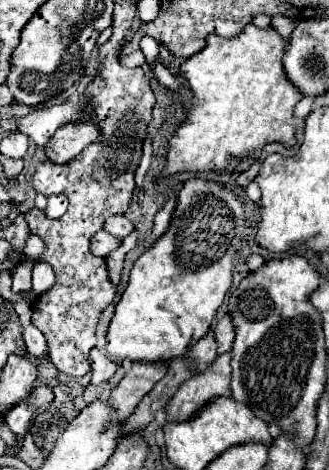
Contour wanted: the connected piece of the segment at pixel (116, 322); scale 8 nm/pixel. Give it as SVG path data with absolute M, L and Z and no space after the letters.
M187 179L179 191L177 207L169 229L135 261L129 285L115 307L107 331L107 353L131 361L163 361L183 357L211 327L225 295L233 285L235 255L241 251L247 231L245 203L227 187L213 179Z

